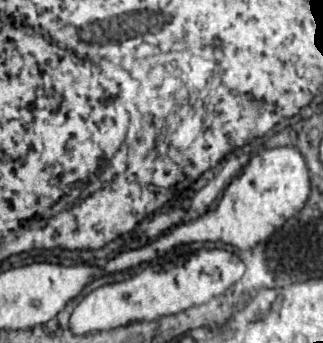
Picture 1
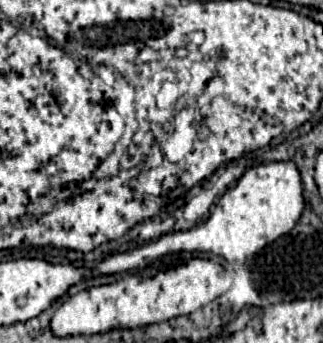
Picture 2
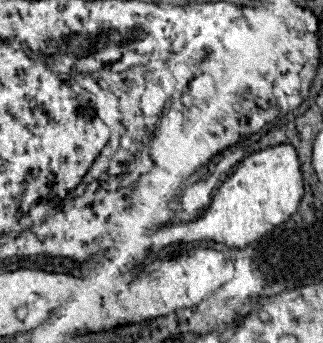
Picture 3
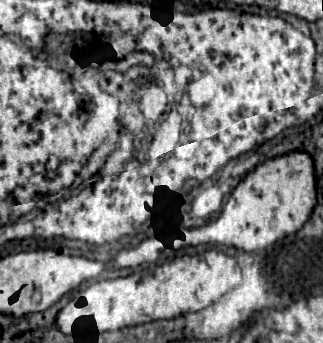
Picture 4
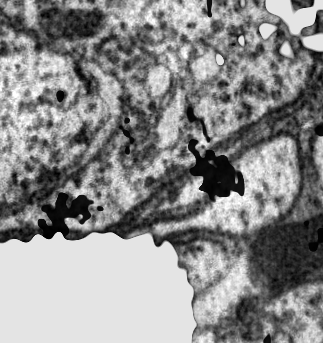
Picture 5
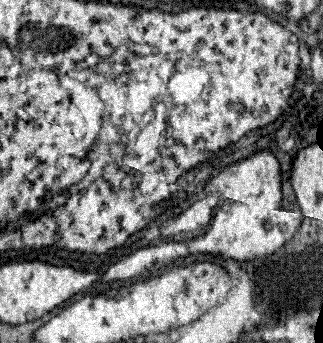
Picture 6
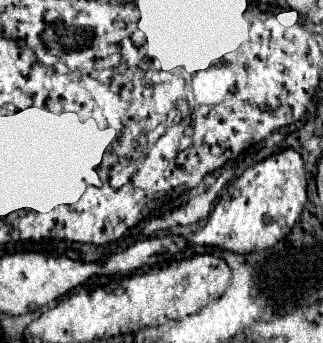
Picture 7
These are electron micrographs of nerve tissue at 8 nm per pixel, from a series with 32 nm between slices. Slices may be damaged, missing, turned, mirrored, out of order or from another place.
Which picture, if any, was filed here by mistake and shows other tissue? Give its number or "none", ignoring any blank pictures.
none

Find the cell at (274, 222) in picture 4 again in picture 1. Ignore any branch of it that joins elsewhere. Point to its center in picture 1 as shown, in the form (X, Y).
(276, 186)

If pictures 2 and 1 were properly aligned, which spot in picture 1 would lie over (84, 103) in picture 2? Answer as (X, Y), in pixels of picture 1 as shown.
(84, 101)

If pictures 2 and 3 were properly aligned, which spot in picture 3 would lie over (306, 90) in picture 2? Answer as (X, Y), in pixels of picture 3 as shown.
(299, 74)

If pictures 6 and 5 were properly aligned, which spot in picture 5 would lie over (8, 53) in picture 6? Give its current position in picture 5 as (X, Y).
(26, 40)

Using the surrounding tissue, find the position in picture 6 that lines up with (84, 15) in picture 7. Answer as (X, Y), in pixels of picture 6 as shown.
(59, 16)

